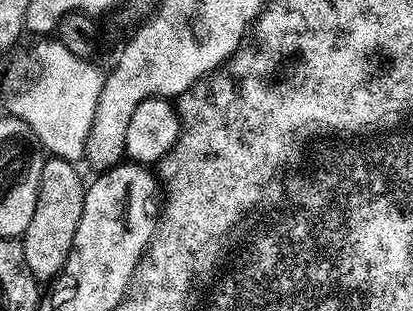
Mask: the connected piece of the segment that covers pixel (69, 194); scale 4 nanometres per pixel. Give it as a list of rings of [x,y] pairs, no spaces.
[[[56,157],[46,158],[43,165],[35,201],[35,214],[31,216],[31,225],[27,225],[23,236],[27,265],[38,281],[56,280],[65,270],[65,262],[71,253],[75,229],[79,229],[79,217],[83,217],[86,189],[86,184],[81,183],[81,175],[77,170],[74,164]]]

